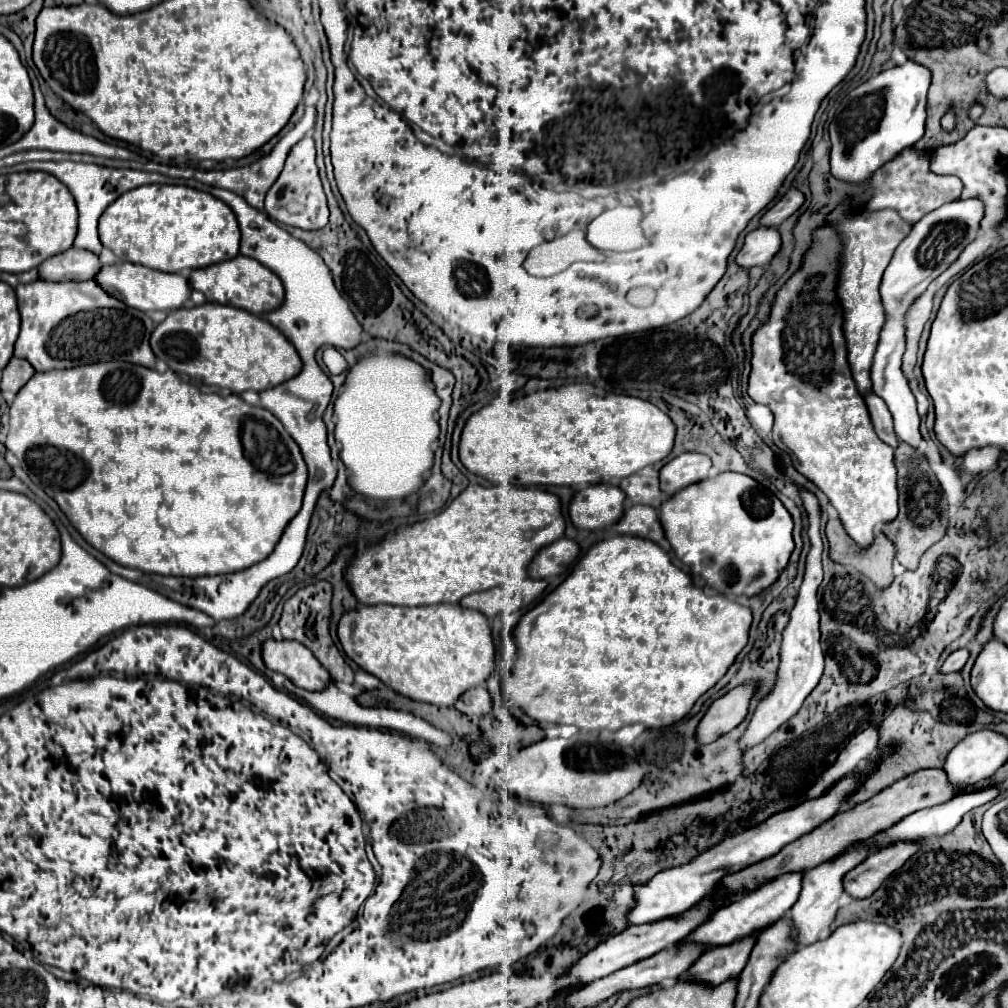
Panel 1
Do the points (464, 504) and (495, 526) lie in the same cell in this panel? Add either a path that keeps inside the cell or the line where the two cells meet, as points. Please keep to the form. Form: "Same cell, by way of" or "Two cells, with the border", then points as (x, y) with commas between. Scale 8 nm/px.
Same cell, by way of (477, 530), (504, 537)

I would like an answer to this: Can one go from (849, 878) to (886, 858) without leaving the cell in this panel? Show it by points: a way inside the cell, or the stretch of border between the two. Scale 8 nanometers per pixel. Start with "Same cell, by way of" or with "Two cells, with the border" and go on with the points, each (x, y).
Same cell, by way of (858, 871)

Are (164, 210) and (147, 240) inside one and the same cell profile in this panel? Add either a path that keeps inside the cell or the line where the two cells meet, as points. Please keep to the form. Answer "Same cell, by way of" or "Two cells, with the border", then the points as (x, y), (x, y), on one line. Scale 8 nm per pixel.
Same cell, by way of (144, 232)

